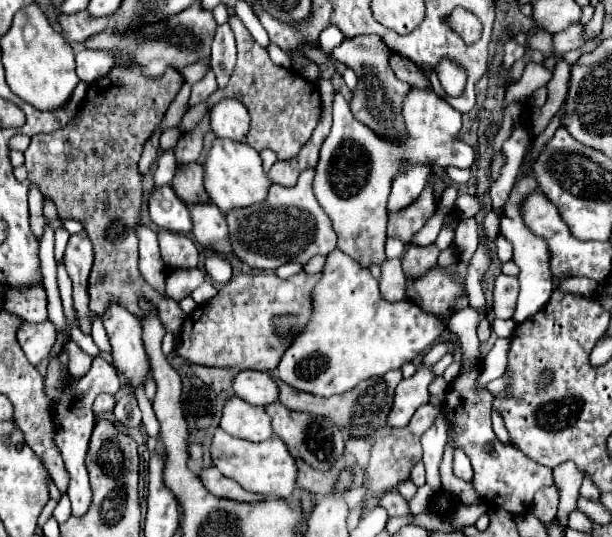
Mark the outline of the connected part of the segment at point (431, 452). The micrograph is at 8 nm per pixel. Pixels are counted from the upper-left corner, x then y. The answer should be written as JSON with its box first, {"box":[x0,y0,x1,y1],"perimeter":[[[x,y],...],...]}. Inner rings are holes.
{"box":[423,415,447,491],"perimeter":[[[439,415],[437,423],[431,427],[431,431],[423,433],[423,463],[427,469],[427,485],[433,491],[439,491],[439,487],[441,487],[439,465],[443,459],[445,443],[447,443],[447,423],[445,423],[443,415]]]}

